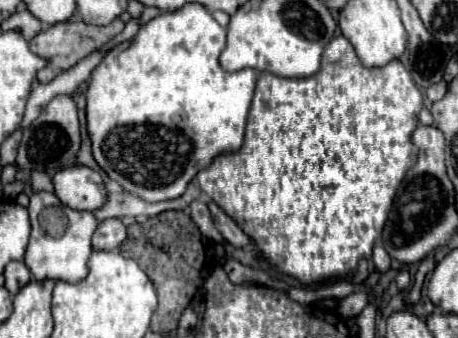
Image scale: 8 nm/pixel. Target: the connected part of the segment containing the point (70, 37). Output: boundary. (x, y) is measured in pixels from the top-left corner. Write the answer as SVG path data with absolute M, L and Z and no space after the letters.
M75 19L75 21L65 21L65 23L51 25L49 29L41 31L41 33L29 43L33 53L37 53L37 55L49 59L49 65L37 73L37 79L39 79L41 83L53 81L59 73L71 69L71 67L77 65L81 59L85 59L85 57L91 55L93 51L101 49L107 41L111 41L117 33L121 33L123 27L125 27L125 23L123 23L121 19L115 19L113 23L103 25L103 27L101 27L101 25L91 25L91 23L85 23L85 21Z

